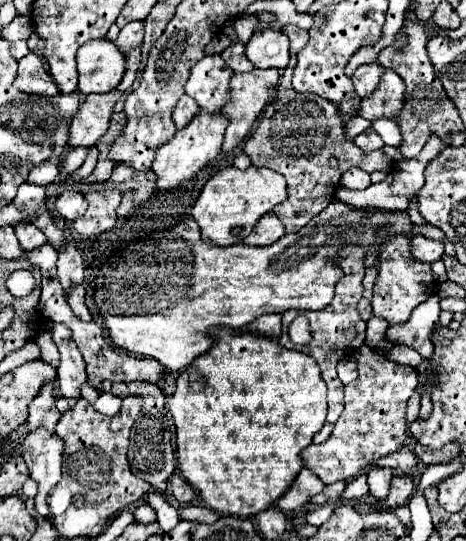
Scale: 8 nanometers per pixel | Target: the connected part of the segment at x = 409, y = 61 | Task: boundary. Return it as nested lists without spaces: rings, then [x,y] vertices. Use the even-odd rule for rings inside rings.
[[[407,20],[403,28],[407,28],[407,44],[403,44],[403,48],[383,48],[383,52],[377,56],[377,62],[387,68],[395,68],[409,92],[413,92],[413,88],[419,86],[419,80],[437,80],[437,76],[425,50],[427,34],[423,24],[419,24],[419,20]]]

